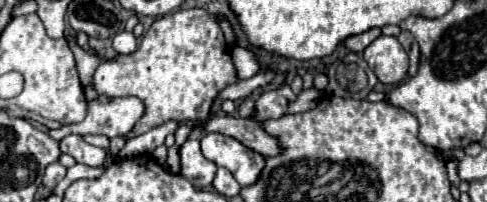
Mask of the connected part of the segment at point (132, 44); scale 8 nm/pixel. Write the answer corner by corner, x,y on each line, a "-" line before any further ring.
119,32
113,38
113,48
119,54
130,54
137,48
136,37
131,32

